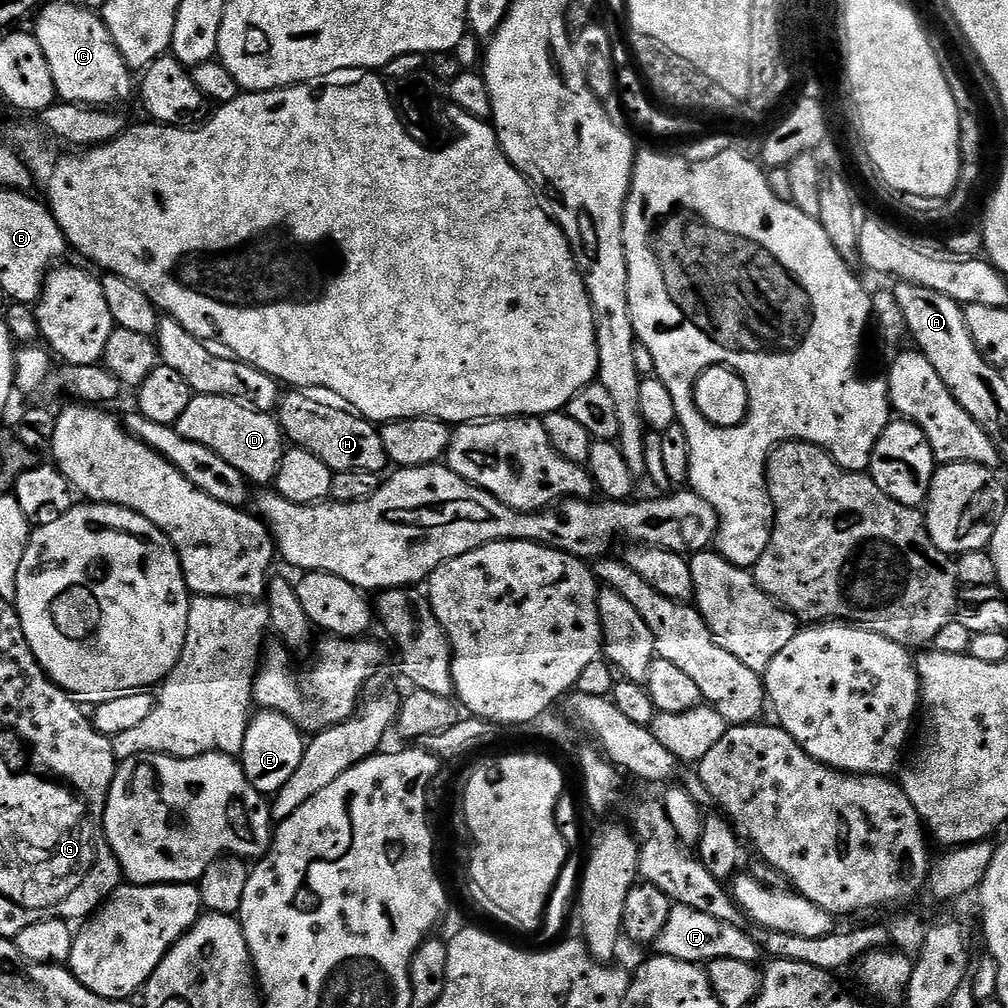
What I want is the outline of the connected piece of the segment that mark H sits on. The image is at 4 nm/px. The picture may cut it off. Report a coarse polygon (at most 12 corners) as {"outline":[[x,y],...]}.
{"outline":[[292,390],[281,432],[333,473],[389,467],[380,428]]}

